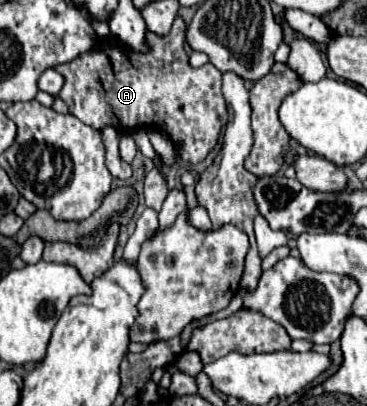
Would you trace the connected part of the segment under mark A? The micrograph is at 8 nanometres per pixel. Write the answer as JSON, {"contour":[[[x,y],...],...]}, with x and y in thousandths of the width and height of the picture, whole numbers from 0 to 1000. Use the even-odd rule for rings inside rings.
{"contour":[[[477,44],[471,79],[460,79],[455,89],[428,89],[417,79],[401,79],[411,123],[395,133],[362,128],[324,103],[275,103],[259,123],[215,138],[188,158],[166,158],[150,167],[177,187],[177,212],[166,217],[161,236],[183,251],[188,276],[199,286],[253,310],[259,320],[281,315],[286,305],[302,305],[335,330],[351,330],[368,315],[401,315],[401,310],[433,315],[455,325],[477,350],[499,355],[499,369],[488,379],[499,399],[537,404],[591,355],[602,315],[619,305],[619,261],[602,232],[602,177],[580,167],[580,158],[559,158],[553,167],[520,167],[510,158],[510,133],[499,123],[504,89],[510,89],[504,54],[493,44]]]}

